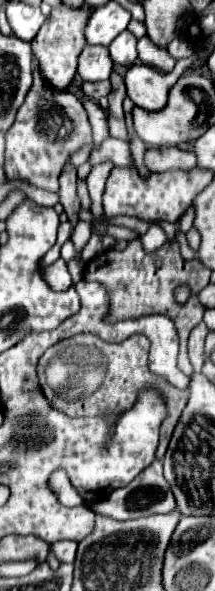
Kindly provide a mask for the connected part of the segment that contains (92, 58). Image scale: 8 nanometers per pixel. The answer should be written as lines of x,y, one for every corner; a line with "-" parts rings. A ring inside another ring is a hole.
84,46
80,58
78,58
78,76
84,82
100,82
108,80
112,74
114,62
108,54
108,48
94,48

